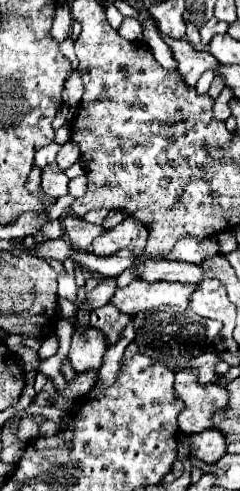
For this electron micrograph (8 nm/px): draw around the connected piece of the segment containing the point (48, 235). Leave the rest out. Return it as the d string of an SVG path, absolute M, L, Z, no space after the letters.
M46 218L46 222L42 224L40 232L44 234L46 240L54 240L54 238L60 238L60 236L64 234L64 232L62 232L62 224L60 224L60 220L48 220L48 218Z

